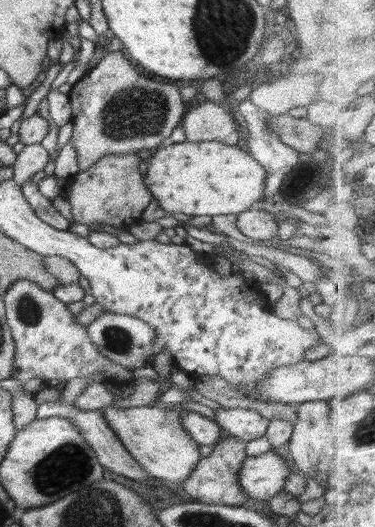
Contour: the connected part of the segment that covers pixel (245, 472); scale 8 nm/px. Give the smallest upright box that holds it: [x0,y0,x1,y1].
[239,450,289,503]

